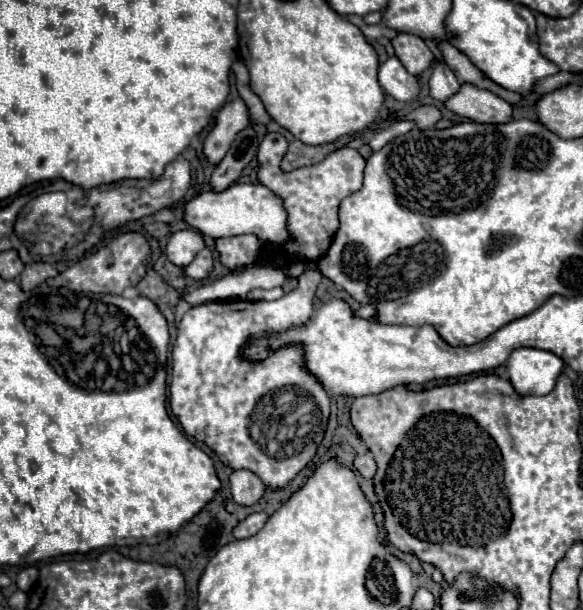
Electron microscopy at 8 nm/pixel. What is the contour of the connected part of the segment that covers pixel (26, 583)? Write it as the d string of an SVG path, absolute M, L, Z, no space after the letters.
M28 566L28 568L24 568L24 570L18 574L18 578L16 578L16 586L18 586L20 590L28 592L28 590L32 588L32 584L36 582L36 576L38 576L38 570L36 570L34 566Z

